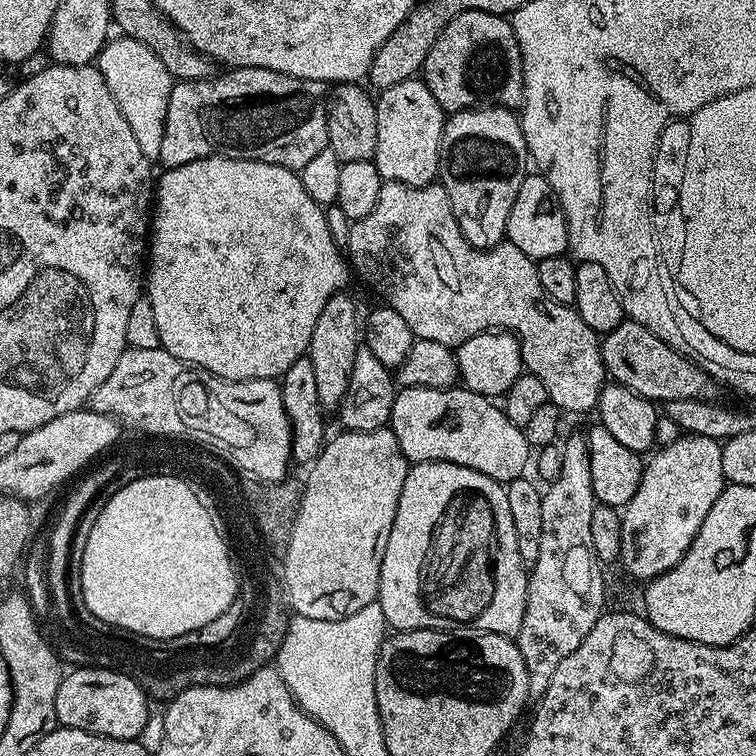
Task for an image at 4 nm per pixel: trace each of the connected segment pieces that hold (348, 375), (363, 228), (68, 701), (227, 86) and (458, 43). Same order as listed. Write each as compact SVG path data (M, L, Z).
M344 290L338 291L332 295L330 302L326 302L322 314L318 314L318 322L306 353L310 358L310 366L314 366L318 402L326 410L339 409L346 390L352 386L354 354L362 347L362 328L358 320L356 324L356 304L348 294Z
M385 182L382 190L378 194L378 203L374 205L374 210L370 210L370 214L366 214L366 218L353 223L352 229L350 230L350 242L348 243L346 252L346 259L351 271L355 275L357 272L384 299L381 301L387 307L398 310L398 314L402 314L402 319L406 322L406 326L410 326L415 339L442 342L449 346L459 346L462 342L466 342L466 338L474 338L483 332L510 330L512 335L520 341L520 349L524 355L525 369L530 374L534 374L534 378L539 378L542 381L542 386L546 386L546 390L548 391L549 401L557 404L561 413L591 413L595 409L600 392L604 389L606 383L603 359L600 357L601 337L594 330L590 330L590 326L586 326L586 322L582 322L582 318L576 312L575 307L554 302L554 298L550 298L546 294L546 290L542 290L542 282L538 282L536 261L531 260L526 254L522 254L522 250L518 250L518 246L501 242L495 244L492 248L474 247L464 237L462 230L458 226L458 222L454 218L454 210L450 206L450 194L446 194L443 184L433 182L421 188L415 188L414 186L406 186L405 184L390 184Z
M77 667L65 675L54 702L56 719L63 727L86 730L115 740L140 740L148 724L149 697L138 682L113 668Z
M234 68L225 71L225 76L213 75L207 80L181 80L173 83L170 94L170 106L166 106L166 130L162 134L162 150L159 163L165 164L165 169L171 170L182 166L186 162L202 160L207 156L227 156L229 160L257 160L274 166L282 166L298 170L310 162L310 158L316 157L323 148L328 147L328 131L326 130L326 114L328 113L328 97L326 84L323 80L299 80L293 76L287 76L274 70L265 68Z
M470 10L458 14L447 26L447 29L430 46L430 54L426 54L426 62L422 69L425 86L434 94L438 106L445 113L461 112L467 108L477 107L481 103L480 92L484 88L484 96L489 105L498 108L519 109L524 102L524 67L522 54L518 46L518 38L514 34L511 23L503 16L495 16L482 10Z

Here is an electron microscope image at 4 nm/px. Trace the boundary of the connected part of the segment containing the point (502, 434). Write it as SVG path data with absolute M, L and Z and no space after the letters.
M463 386L451 388L406 388L401 387L394 398L390 427L394 438L398 438L398 446L402 446L402 454L412 464L425 464L427 460L441 460L458 466L466 466L470 470L478 470L478 474L486 474L486 478L494 478L505 486L512 480L519 480L525 475L524 467L529 467L530 449L524 429L514 426L510 418L506 418L503 407L482 394L474 394Z

